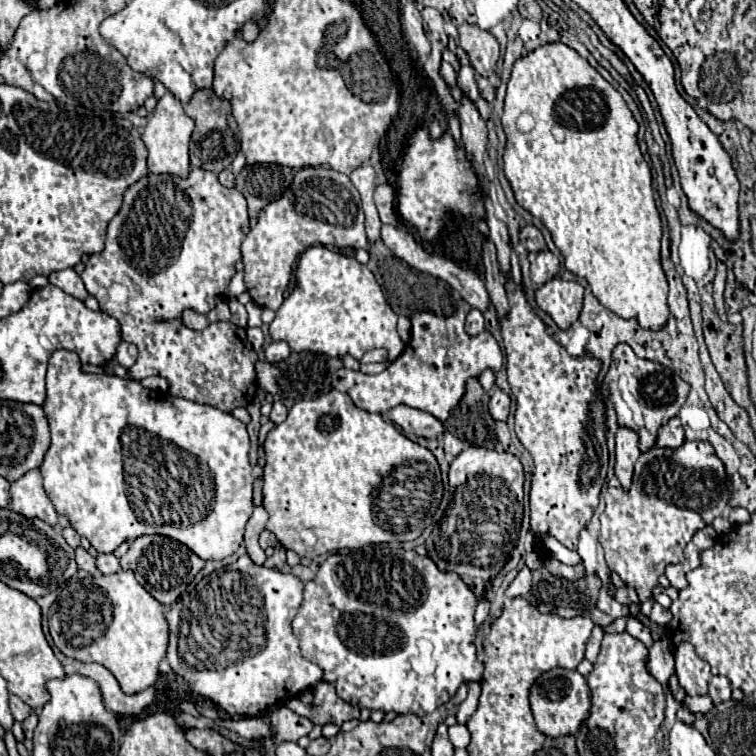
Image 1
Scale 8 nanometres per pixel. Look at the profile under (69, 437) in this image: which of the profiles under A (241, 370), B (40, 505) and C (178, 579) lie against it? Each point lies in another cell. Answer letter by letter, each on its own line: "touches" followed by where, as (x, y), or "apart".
A: touches (199, 402)
B: touches (46, 492)
C: touches (174, 540)

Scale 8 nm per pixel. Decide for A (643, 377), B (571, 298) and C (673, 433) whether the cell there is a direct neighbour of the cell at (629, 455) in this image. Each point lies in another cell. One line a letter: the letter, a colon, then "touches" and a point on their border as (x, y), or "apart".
A: touches (637, 435)
B: apart
C: apart

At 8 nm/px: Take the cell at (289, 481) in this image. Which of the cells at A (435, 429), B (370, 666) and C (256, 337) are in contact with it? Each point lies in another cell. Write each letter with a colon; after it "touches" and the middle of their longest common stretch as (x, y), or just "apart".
A: touches (391, 421)
B: touches (362, 547)
C: apart

